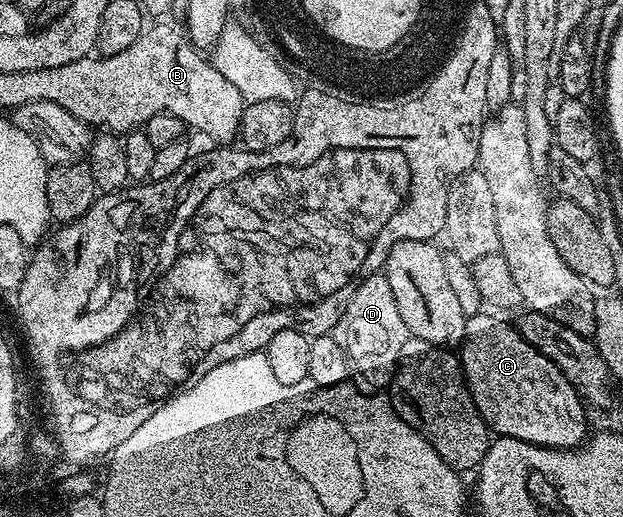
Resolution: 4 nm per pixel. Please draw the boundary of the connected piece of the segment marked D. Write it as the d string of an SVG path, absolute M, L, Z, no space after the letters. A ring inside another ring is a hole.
M366 275L355 294L351 294L351 302L347 302L331 334L335 342L343 346L343 354L347 354L350 369L356 375L358 372L370 384L370 389L388 389L389 383L393 381L399 362L399 350L403 350L407 333L403 318L399 318L399 308L395 306L395 296L391 294L391 286L387 286L385 275Z

